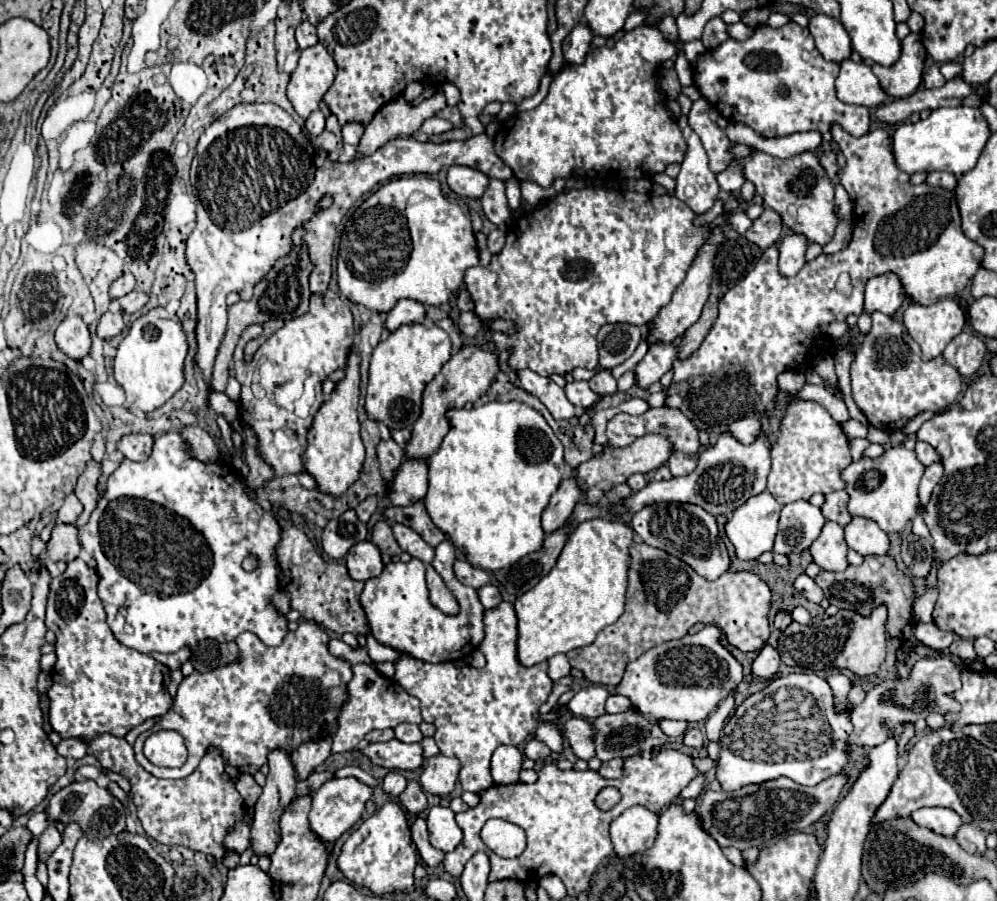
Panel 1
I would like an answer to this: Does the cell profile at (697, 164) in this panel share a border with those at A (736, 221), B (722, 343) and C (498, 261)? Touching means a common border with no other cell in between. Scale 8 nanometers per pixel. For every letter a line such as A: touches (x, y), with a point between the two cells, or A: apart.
A: apart
B: apart
C: touches (685, 203)

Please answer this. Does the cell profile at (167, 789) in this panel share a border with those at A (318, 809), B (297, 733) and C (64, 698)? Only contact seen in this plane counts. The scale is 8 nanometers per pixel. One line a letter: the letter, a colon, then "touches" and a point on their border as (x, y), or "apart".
A: apart
B: touches (173, 778)
C: touches (106, 733)

